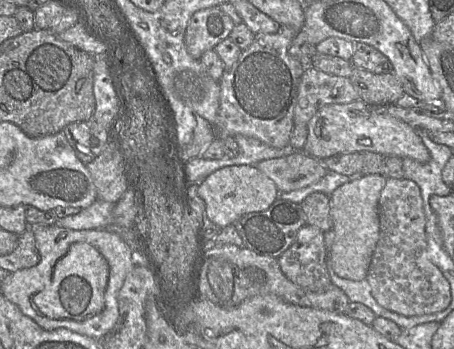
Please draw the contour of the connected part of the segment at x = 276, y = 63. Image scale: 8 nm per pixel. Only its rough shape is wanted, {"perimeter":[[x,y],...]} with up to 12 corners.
{"perimeter":[[257,33],[219,80],[215,138],[289,145],[296,33]]}

